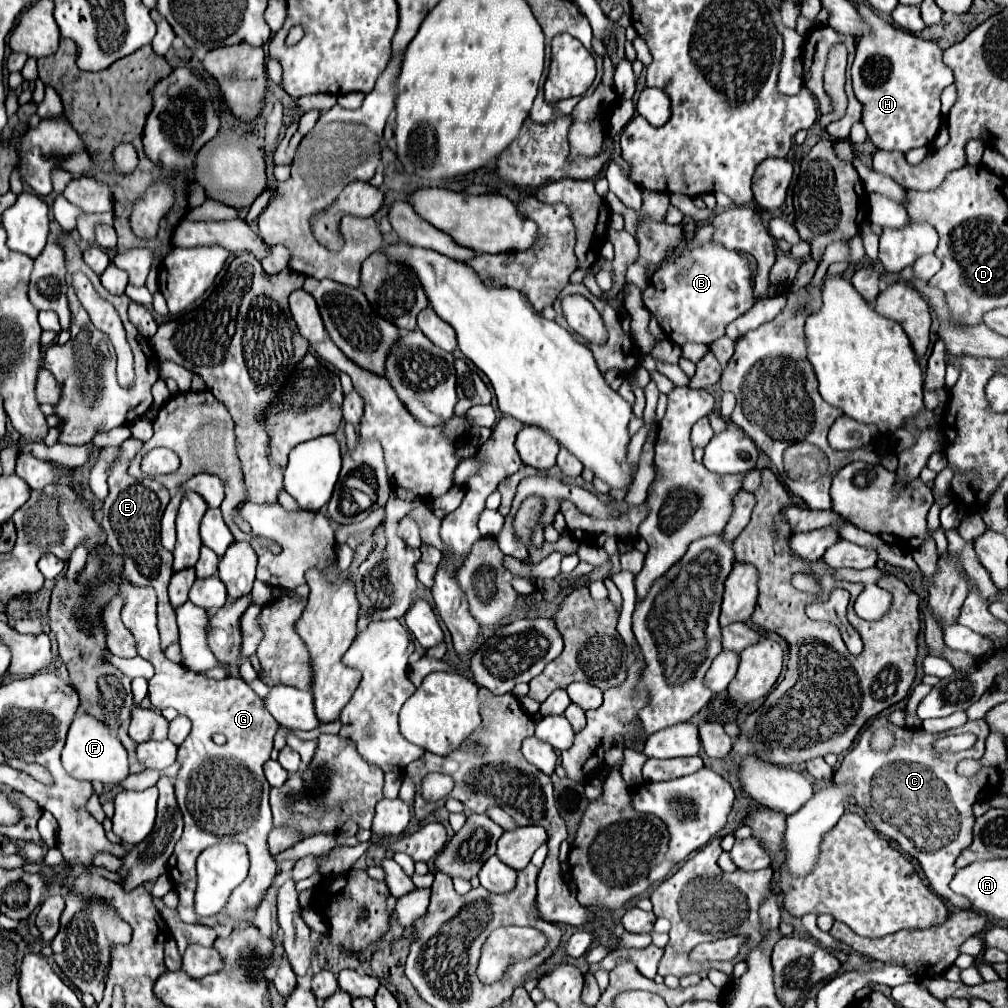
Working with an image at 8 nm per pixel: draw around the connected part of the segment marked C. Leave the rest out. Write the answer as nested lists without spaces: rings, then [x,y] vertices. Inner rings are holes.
[[[886,716],[874,718],[864,732],[860,734],[856,746],[848,750],[840,768],[834,774],[834,782],[852,780],[854,786],[854,800],[866,812],[872,826],[888,840],[894,840],[906,854],[914,856],[928,880],[928,886],[944,900],[948,900],[954,908],[962,910],[964,898],[950,890],[950,880],[956,874],[954,862],[962,850],[966,850],[972,842],[972,826],[974,814],[972,806],[978,798],[988,798],[990,790],[1000,788],[1002,776],[996,768],[982,766],[974,776],[960,776],[956,766],[964,758],[980,760],[984,754],[984,742],[990,734],[984,720],[968,720],[958,732],[972,732],[978,736],[978,742],[972,750],[960,754],[946,754],[934,756],[932,742],[938,738],[936,734],[926,732],[924,728],[892,728],[896,736],[896,746],[892,750],[876,754],[870,750],[870,734],[878,728],[888,724]],[[996,776],[996,780],[992,780]]]

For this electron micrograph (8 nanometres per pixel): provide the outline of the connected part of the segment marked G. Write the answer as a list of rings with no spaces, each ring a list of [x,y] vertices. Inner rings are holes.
[[[122,576],[122,582],[120,582],[120,586],[118,586],[118,594],[122,594],[122,598],[124,598],[124,606],[122,606],[122,622],[124,622],[124,626],[126,626],[126,628],[128,628],[128,630],[130,630],[132,634],[134,634],[134,638],[136,638],[136,650],[138,650],[138,654],[140,654],[142,658],[146,658],[148,662],[152,662],[152,666],[154,666],[154,676],[152,676],[152,678],[148,680],[148,698],[150,698],[150,702],[152,702],[152,706],[154,706],[154,708],[168,708],[168,706],[172,706],[172,708],[176,708],[176,710],[178,710],[178,714],[184,714],[184,716],[188,716],[188,718],[192,720],[192,732],[190,732],[190,736],[188,736],[188,738],[186,738],[186,740],[184,740],[184,742],[182,742],[182,744],[178,746],[178,758],[176,758],[176,762],[180,764],[180,770],[178,770],[178,776],[176,776],[176,784],[174,784],[174,786],[176,786],[176,800],[178,800],[178,808],[180,808],[180,812],[182,812],[182,816],[184,816],[184,834],[182,834],[182,838],[180,838],[180,840],[176,842],[176,848],[174,848],[174,856],[176,856],[176,868],[178,868],[178,872],[180,872],[180,880],[176,882],[176,892],[178,892],[178,896],[180,896],[180,904],[178,904],[178,914],[180,914],[180,920],[184,920],[184,922],[194,922],[194,924],[196,924],[196,922],[202,922],[202,924],[210,924],[210,920],[212,920],[212,922],[218,922],[218,920],[228,920],[230,924],[244,924],[244,922],[246,922],[246,916],[244,916],[244,912],[246,912],[246,910],[252,910],[252,908],[256,908],[256,906],[260,904],[260,900],[262,900],[262,892],[266,892],[266,890],[268,890],[268,886],[272,884],[272,878],[276,876],[276,862],[274,862],[274,856],[272,856],[272,854],[270,854],[270,850],[268,850],[268,832],[270,832],[270,830],[274,828],[274,824],[272,824],[272,812],[270,812],[270,804],[268,804],[270,784],[268,784],[268,782],[266,782],[266,778],[264,778],[262,766],[264,766],[264,762],[266,762],[266,760],[270,758],[270,752],[272,752],[272,738],[274,738],[276,730],[280,728],[280,724],[278,724],[278,722],[276,722],[276,720],[274,720],[274,718],[272,718],[272,716],[270,716],[270,714],[268,714],[268,712],[264,710],[264,706],[262,706],[262,698],[260,698],[260,696],[258,696],[256,692],[252,692],[252,690],[250,690],[250,688],[248,688],[248,686],[246,686],[246,684],[244,684],[242,680],[226,678],[226,680],[218,682],[218,680],[212,680],[212,678],[208,678],[208,676],[206,676],[206,674],[202,674],[202,672],[194,672],[194,670],[190,670],[190,668],[184,668],[182,664],[176,664],[176,662],[172,662],[172,660],[168,660],[168,658],[164,656],[164,650],[160,648],[160,638],[158,638],[158,630],[156,630],[156,592],[154,592],[154,588],[150,588],[150,586],[146,586],[146,588],[134,586],[132,582],[128,582],[128,578],[124,578],[124,576]],[[214,732],[222,732],[222,734],[226,736],[226,744],[224,744],[224,746],[218,746],[218,744],[214,744],[214,742],[212,742],[212,734],[214,734]],[[218,842],[240,842],[240,844],[244,844],[244,846],[246,846],[246,850],[248,850],[248,856],[250,856],[250,872],[248,872],[246,880],[244,880],[244,882],[240,884],[240,888],[238,888],[238,890],[234,890],[234,892],[230,894],[230,902],[228,902],[228,904],[226,904],[226,908],[224,908],[224,916],[214,916],[214,918],[210,918],[210,920],[204,920],[204,918],[198,918],[198,916],[196,916],[196,912],[194,912],[194,894],[196,894],[196,858],[200,856],[200,852],[202,852],[204,848],[208,848],[210,844],[218,844]]]

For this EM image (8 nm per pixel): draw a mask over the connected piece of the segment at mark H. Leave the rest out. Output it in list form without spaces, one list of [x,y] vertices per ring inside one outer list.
[[[858,4],[858,12],[870,30],[858,40],[856,46],[856,58],[852,62],[852,86],[856,98],[864,106],[862,124],[868,132],[868,138],[880,150],[898,150],[904,154],[912,148],[932,144],[940,128],[940,94],[954,82],[952,70],[942,62],[942,48],[932,40],[918,38],[904,32],[902,28],[888,24],[866,4]]]

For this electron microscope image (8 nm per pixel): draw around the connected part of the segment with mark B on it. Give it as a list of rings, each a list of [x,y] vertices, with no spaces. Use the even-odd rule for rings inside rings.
[[[714,242],[682,254],[672,264],[664,264],[652,274],[650,282],[652,288],[642,292],[644,306],[658,320],[666,338],[676,346],[684,346],[686,342],[712,344],[724,336],[730,322],[746,314],[754,304],[748,260]]]

